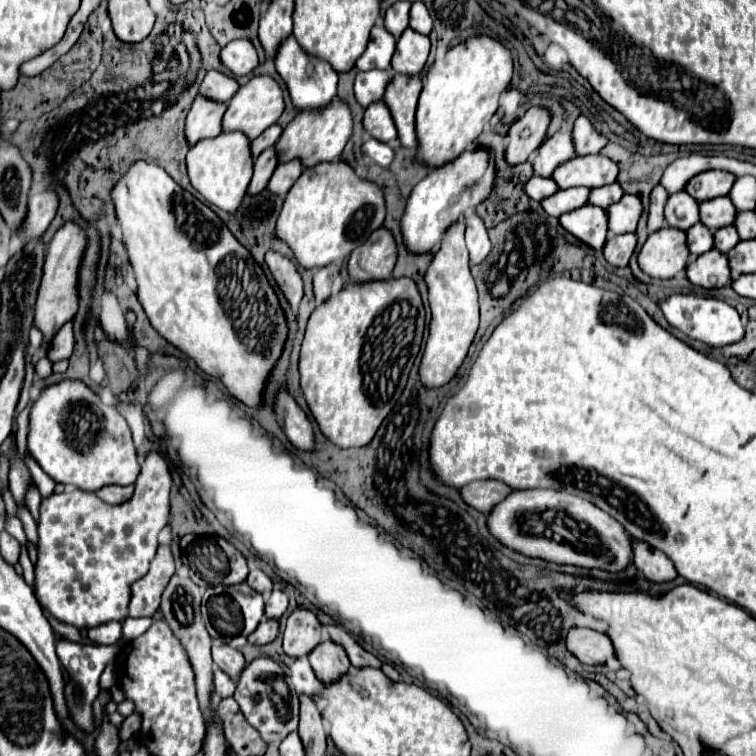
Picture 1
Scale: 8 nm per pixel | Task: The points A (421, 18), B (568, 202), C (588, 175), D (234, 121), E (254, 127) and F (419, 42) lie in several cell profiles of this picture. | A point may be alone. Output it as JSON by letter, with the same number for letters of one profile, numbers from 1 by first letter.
{"A":1,"B":2,"C":3,"D":4,"E":4,"F":5}

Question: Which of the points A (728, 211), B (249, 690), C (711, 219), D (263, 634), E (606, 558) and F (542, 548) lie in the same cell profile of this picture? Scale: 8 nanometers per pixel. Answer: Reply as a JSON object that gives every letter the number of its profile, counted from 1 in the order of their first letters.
{"A":1,"B":2,"C":1,"D":3,"E":4,"F":4}

